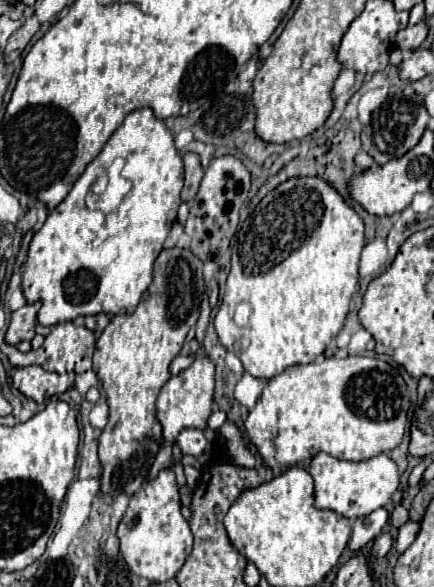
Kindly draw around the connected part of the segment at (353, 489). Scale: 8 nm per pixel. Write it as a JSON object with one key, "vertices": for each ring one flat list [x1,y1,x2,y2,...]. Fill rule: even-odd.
{"vertices":[[318,453,310,463,310,475,314,477,314,495,316,495,316,507,318,509,330,509,336,511,348,519,366,517,372,511,386,507,398,485,400,485,400,471,398,465,386,455,380,453,366,461,342,461,328,453]]}

